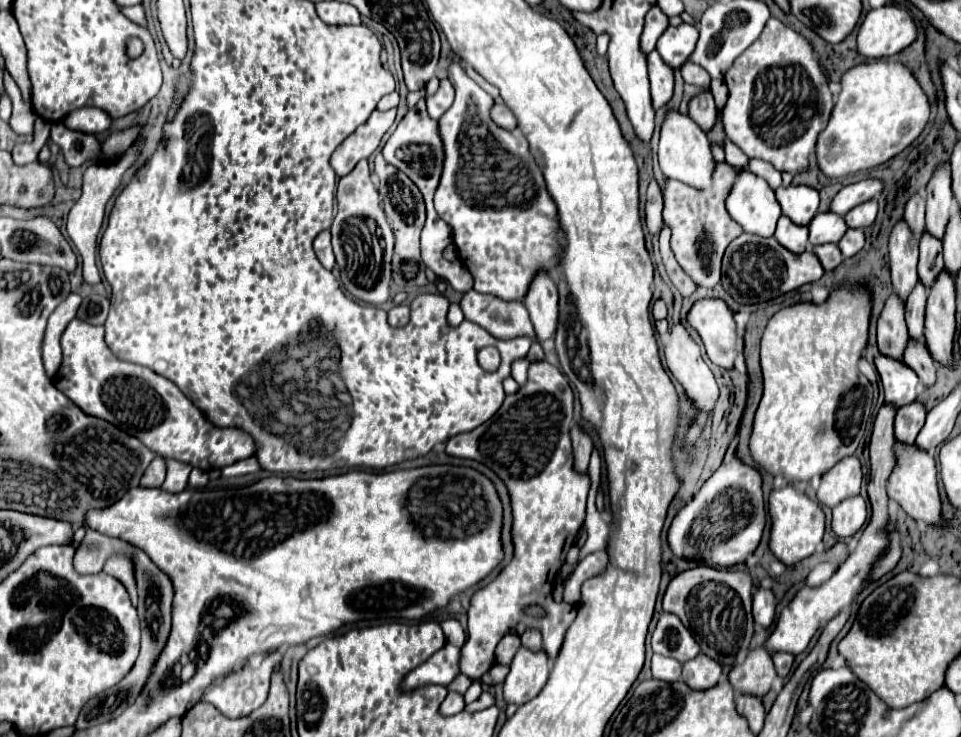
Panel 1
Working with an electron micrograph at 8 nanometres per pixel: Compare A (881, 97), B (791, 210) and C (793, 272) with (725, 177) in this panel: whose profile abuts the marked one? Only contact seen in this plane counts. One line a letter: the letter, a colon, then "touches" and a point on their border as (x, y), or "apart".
A: apart
B: apart
C: touches (723, 255)

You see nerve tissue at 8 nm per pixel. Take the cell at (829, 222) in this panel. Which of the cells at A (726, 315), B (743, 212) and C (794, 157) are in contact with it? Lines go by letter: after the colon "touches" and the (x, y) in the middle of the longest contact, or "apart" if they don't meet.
A: apart
B: apart
C: apart

